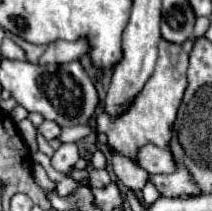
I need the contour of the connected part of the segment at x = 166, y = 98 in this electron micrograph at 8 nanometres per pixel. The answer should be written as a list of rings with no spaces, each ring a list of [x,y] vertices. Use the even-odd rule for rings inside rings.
[[[161,41],[155,71],[149,77],[147,85],[135,95],[135,101],[131,101],[131,105],[119,117],[107,117],[107,111],[103,111],[101,117],[97,117],[97,131],[107,135],[107,143],[115,151],[135,159],[137,147],[145,143],[155,143],[157,147],[165,147],[169,143],[173,121],[175,121],[183,91],[187,87],[187,61],[189,61],[189,53],[185,53],[181,45]]]

